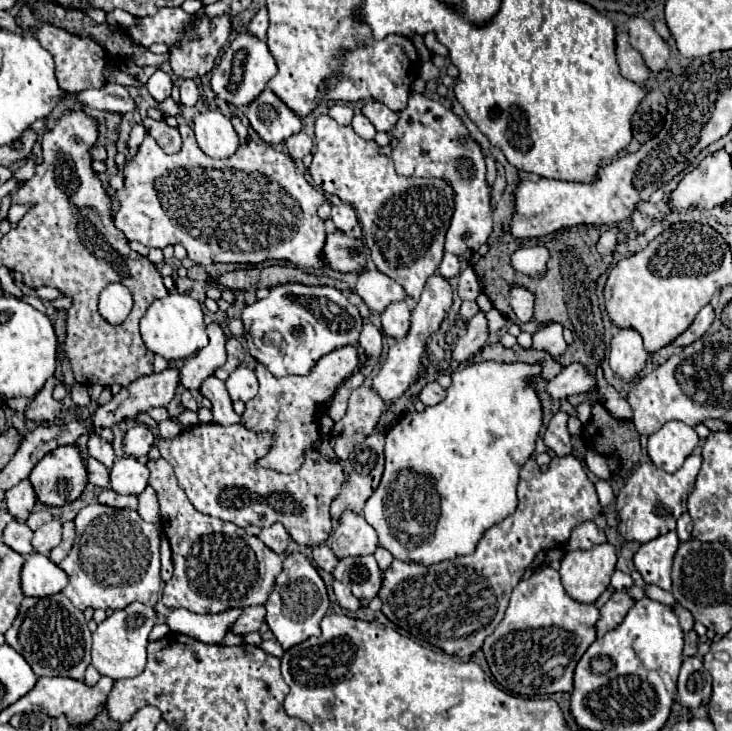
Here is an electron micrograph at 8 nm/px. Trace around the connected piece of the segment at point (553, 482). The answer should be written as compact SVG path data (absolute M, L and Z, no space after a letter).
M572 454L568 456L554 456L548 464L546 472L540 472L534 458L528 458L520 470L518 482L518 508L514 514L504 518L500 524L494 524L490 530L484 532L478 548L470 556L460 556L454 560L446 560L440 564L424 566L416 562L400 562L394 560L392 566L384 572L384 584L380 590L382 598L382 612L402 630L406 630L416 640L424 640L446 654L452 656L472 656L476 650L482 648L486 636L494 632L494 628L504 618L508 608L510 592L520 582L524 570L534 562L536 554L542 550L564 548L572 530L586 520L594 520L600 514L600 502L596 496L594 482L586 476L582 464Z

